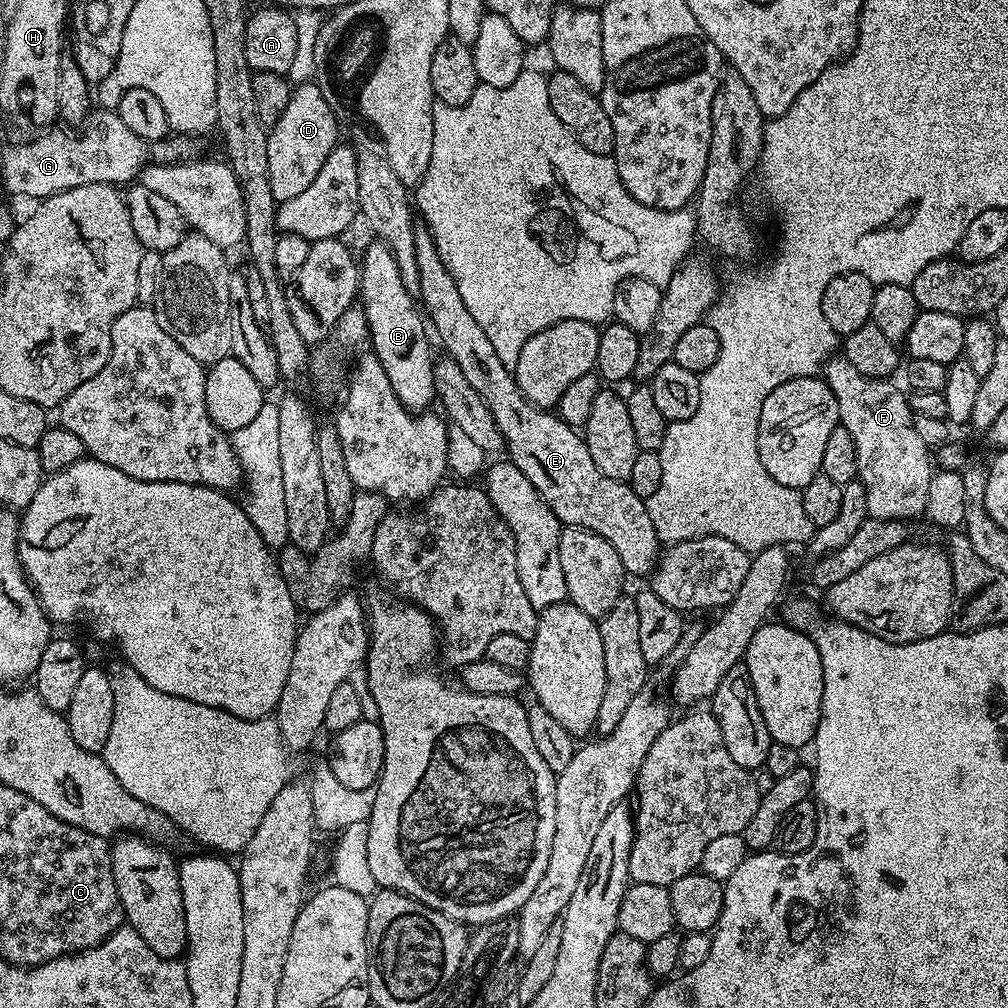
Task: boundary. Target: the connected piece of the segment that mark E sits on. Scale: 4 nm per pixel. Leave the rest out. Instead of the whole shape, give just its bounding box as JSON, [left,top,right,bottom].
[414,227,662,577]

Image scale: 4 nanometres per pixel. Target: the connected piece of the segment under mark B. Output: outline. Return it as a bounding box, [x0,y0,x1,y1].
[358,242,436,414]

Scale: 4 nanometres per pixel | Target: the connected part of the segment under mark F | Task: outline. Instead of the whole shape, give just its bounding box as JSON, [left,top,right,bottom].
[822,358,934,522]

